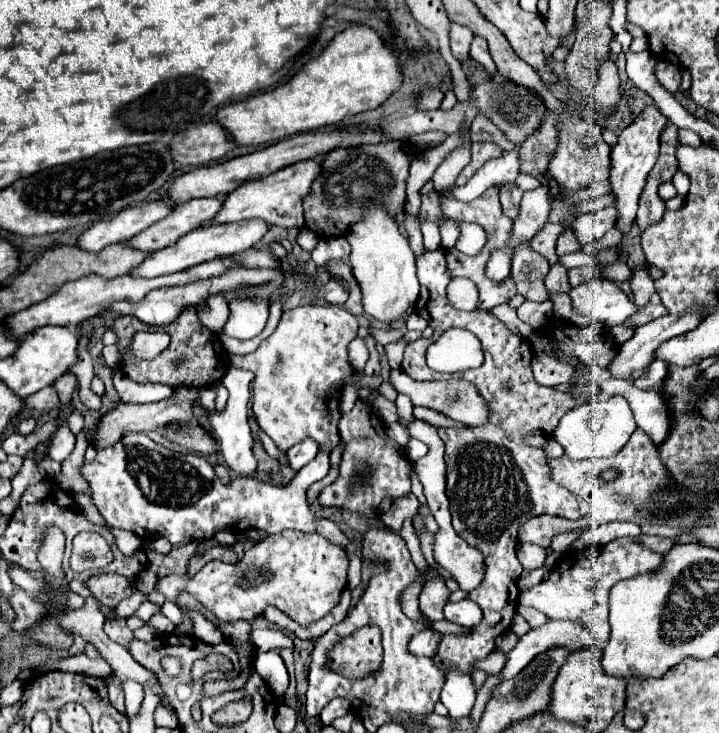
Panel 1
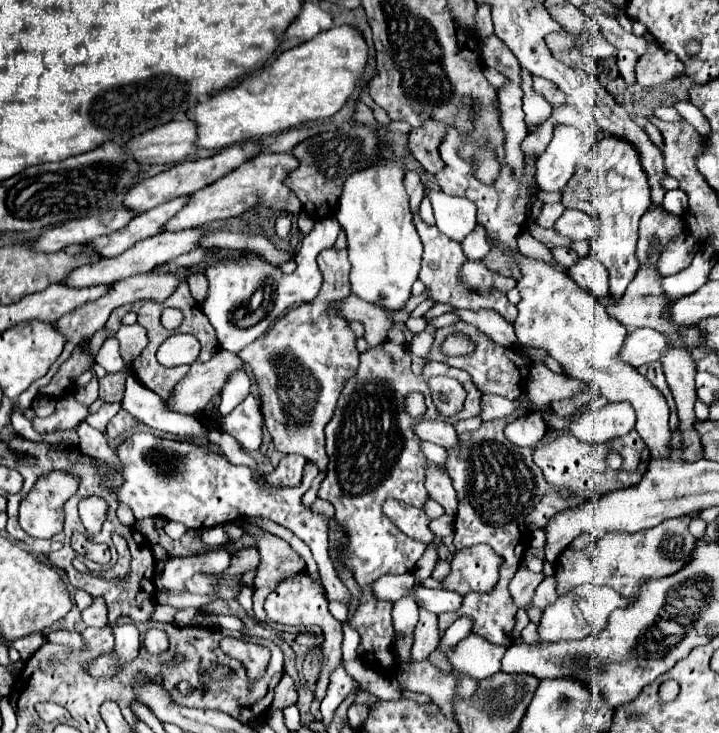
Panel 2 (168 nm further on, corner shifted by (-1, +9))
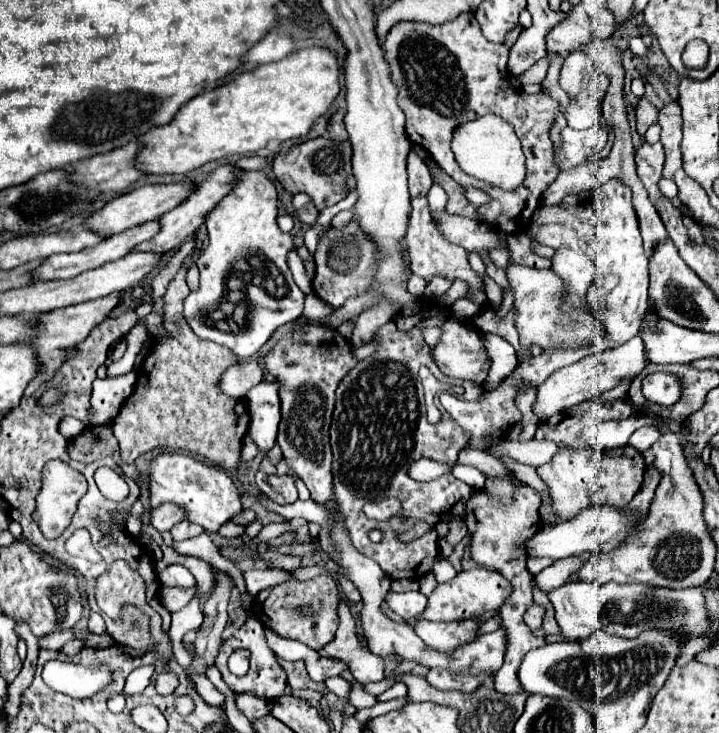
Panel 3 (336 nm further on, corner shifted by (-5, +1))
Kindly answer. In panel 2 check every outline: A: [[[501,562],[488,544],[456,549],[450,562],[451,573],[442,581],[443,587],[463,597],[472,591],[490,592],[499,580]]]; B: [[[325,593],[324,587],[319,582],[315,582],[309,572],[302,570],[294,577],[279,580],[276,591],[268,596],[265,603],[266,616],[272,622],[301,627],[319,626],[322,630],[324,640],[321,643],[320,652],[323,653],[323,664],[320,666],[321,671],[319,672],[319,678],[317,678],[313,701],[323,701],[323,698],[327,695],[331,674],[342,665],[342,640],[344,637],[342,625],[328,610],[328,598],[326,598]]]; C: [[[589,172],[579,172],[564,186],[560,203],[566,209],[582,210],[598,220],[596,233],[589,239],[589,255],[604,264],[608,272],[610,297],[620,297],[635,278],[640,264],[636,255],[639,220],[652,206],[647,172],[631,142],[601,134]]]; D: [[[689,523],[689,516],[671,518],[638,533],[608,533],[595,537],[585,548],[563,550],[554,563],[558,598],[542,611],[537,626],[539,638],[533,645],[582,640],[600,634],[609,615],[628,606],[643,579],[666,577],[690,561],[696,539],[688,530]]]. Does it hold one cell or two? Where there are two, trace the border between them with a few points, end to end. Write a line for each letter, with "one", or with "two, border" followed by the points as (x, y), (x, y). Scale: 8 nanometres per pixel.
A: one
B: one
C: one
D: two, border (558, 597), (579, 585), (592, 584), (596, 586), (609, 586), (625, 597), (631, 598)

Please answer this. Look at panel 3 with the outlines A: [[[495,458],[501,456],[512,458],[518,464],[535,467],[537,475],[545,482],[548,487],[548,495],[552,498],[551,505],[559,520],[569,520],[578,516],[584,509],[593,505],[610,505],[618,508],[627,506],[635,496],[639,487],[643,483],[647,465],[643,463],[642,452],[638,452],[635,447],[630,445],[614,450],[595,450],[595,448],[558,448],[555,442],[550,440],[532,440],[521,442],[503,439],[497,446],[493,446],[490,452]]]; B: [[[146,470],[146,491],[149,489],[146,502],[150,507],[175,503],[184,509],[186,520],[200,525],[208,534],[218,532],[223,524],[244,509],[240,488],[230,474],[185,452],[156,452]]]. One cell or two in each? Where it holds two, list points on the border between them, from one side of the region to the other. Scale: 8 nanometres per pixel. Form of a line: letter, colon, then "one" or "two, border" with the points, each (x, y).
A: two, border (560, 449), (548, 461), (535, 468)
B: one

